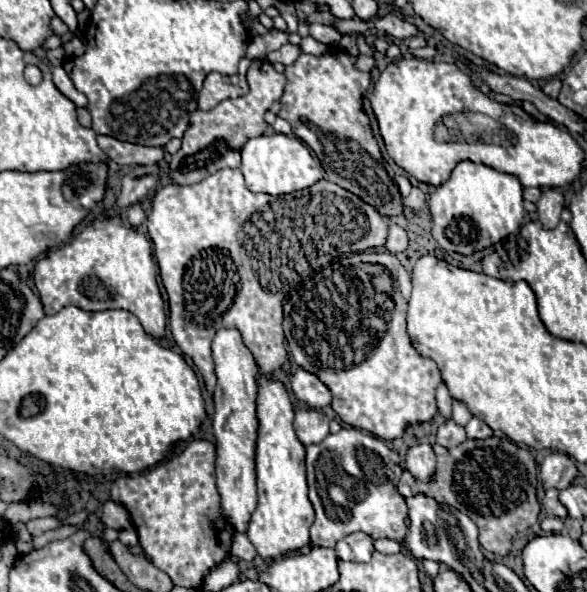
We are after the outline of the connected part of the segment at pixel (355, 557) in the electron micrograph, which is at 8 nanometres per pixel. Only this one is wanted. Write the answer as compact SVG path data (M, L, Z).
M354 532L346 538L342 538L336 546L336 556L340 560L352 560L352 562L368 562L372 552L374 552L374 546L372 546L372 538L368 534L362 534L362 532Z

